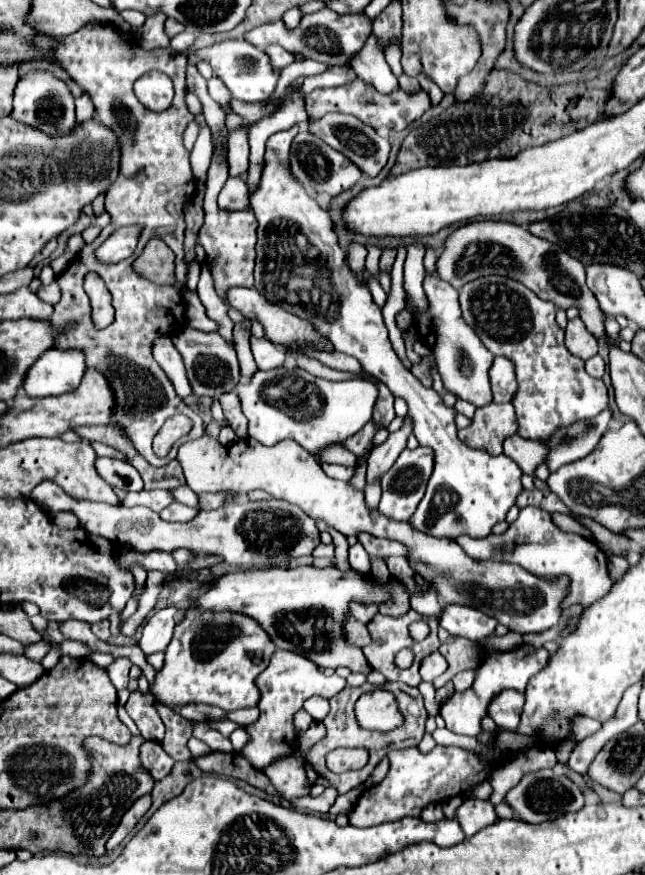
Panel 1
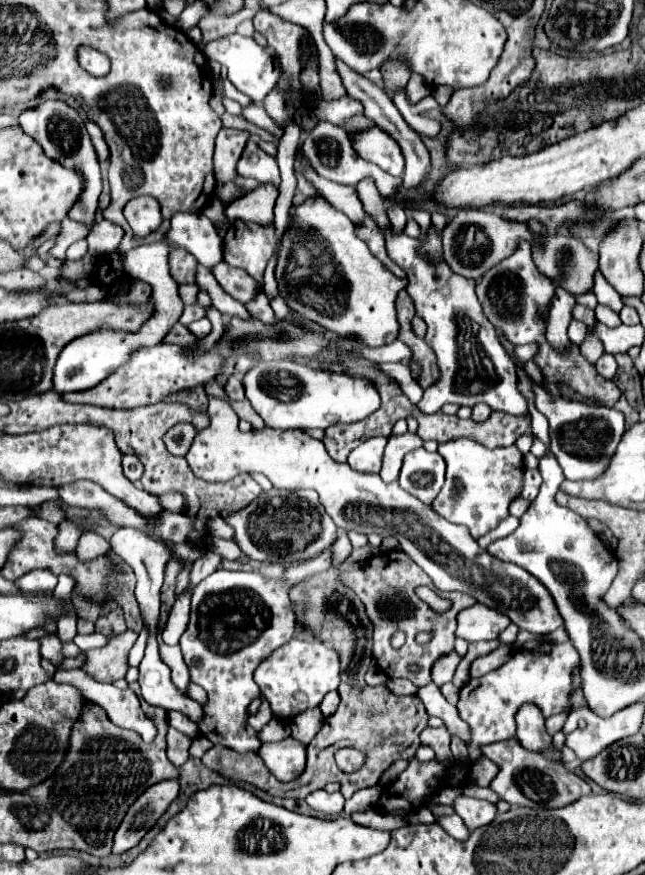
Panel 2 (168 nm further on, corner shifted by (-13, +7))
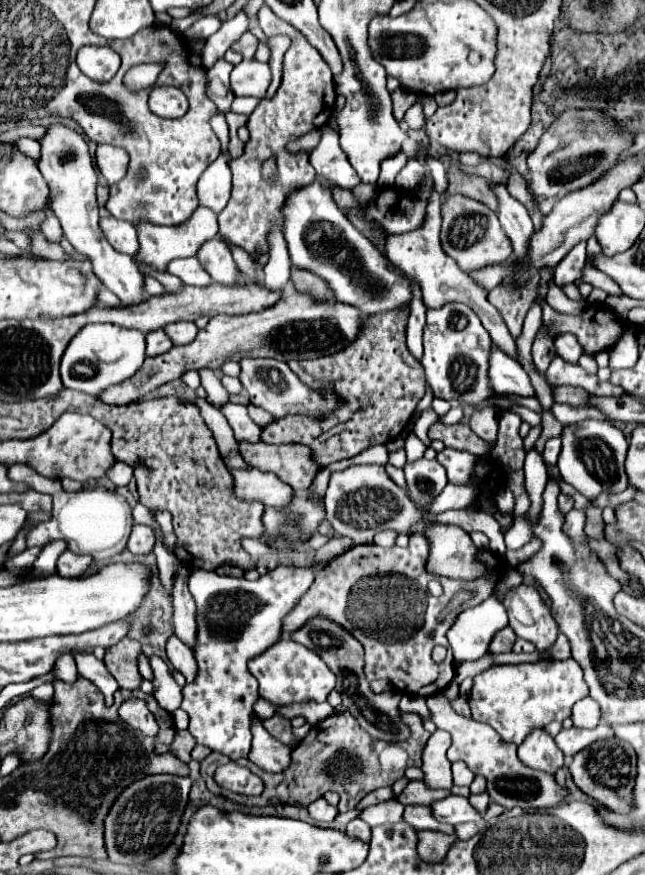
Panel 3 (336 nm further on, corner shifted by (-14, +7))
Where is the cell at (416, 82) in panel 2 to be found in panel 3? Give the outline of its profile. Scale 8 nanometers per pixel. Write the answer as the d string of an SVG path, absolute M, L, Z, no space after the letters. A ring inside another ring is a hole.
M416 102L408 112L406 112L406 122L408 122L408 128L412 130L422 130L426 126L426 116L422 112L422 104Z

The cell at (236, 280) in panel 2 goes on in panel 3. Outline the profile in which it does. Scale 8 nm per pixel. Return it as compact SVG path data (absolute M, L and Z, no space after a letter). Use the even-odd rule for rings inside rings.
M212 238L204 242L198 248L196 258L214 282L242 282L236 262L232 260L232 252L228 244L222 242L220 238Z

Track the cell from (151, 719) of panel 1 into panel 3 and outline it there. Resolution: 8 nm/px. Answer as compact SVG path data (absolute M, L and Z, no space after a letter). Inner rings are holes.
M126 700L120 706L118 714L132 728L136 728L144 734L150 734L150 736L158 734L158 724L154 720L154 714L150 714L150 710L146 708L146 704L142 700Z

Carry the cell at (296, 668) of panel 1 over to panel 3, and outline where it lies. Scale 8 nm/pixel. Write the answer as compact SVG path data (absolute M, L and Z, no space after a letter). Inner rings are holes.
M282 638L278 640L278 644L270 646L268 650L252 658L248 662L248 670L260 684L258 688L260 696L278 706L286 706L294 702L308 702L308 700L324 702L330 690L334 690L332 670L322 662L322 658L318 658L318 654L314 654L312 650L306 650L292 638Z

